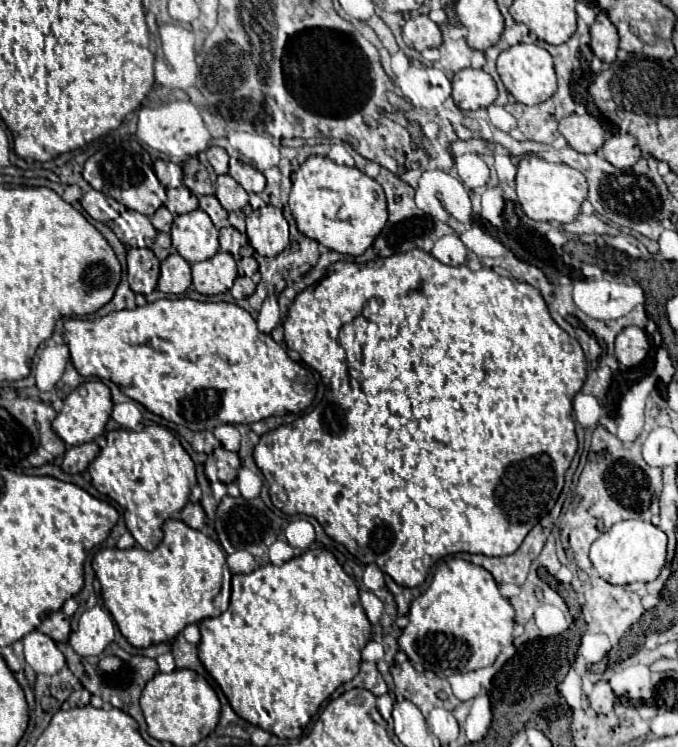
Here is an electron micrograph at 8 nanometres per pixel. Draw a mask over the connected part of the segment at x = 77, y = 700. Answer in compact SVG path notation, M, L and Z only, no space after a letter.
M74 690L74 694L70 694L70 698L68 698L68 704L72 706L72 708L76 708L76 706L86 706L86 704L90 704L90 692L88 690Z

